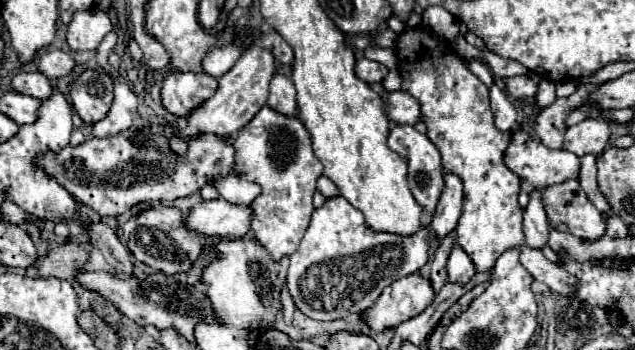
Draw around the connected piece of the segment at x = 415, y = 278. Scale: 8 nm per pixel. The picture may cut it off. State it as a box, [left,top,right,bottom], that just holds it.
[365,273,435,331]

